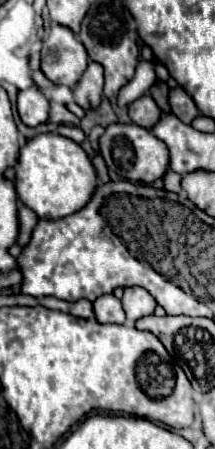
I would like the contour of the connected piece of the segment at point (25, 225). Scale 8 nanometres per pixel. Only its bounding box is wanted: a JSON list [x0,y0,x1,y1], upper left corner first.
[19,205,39,245]

